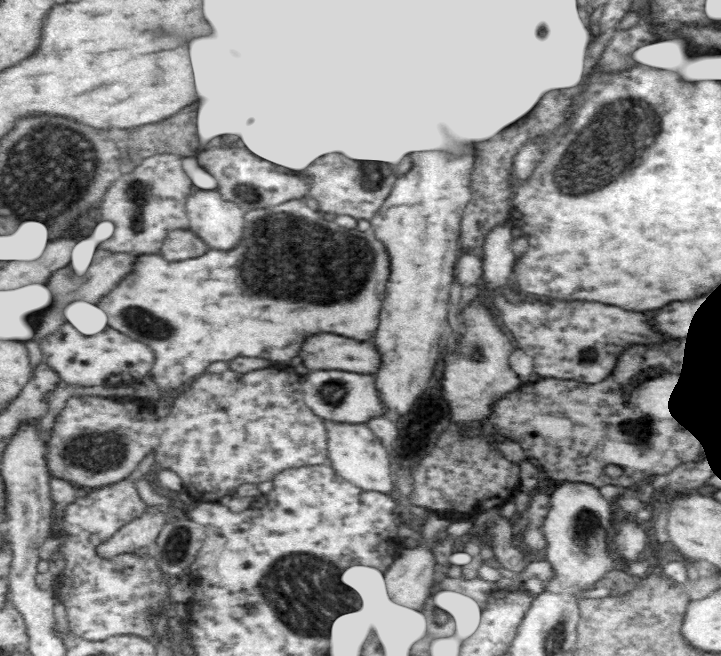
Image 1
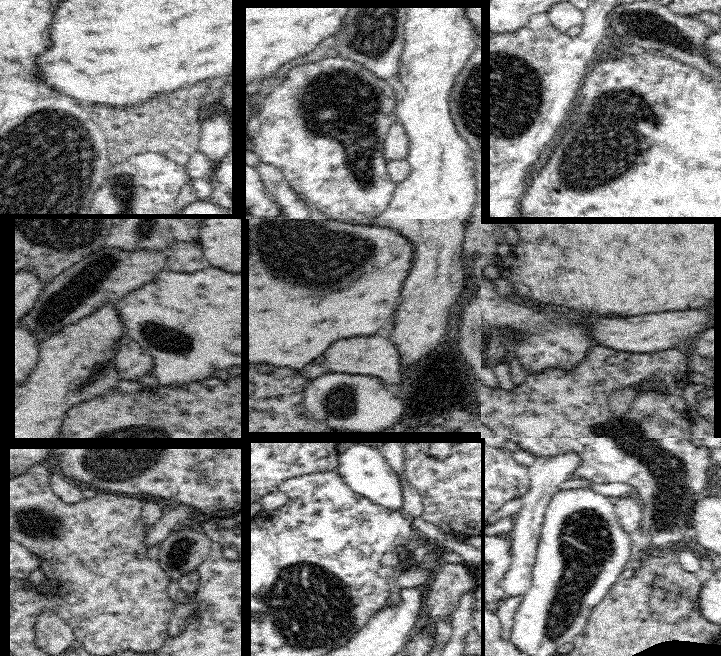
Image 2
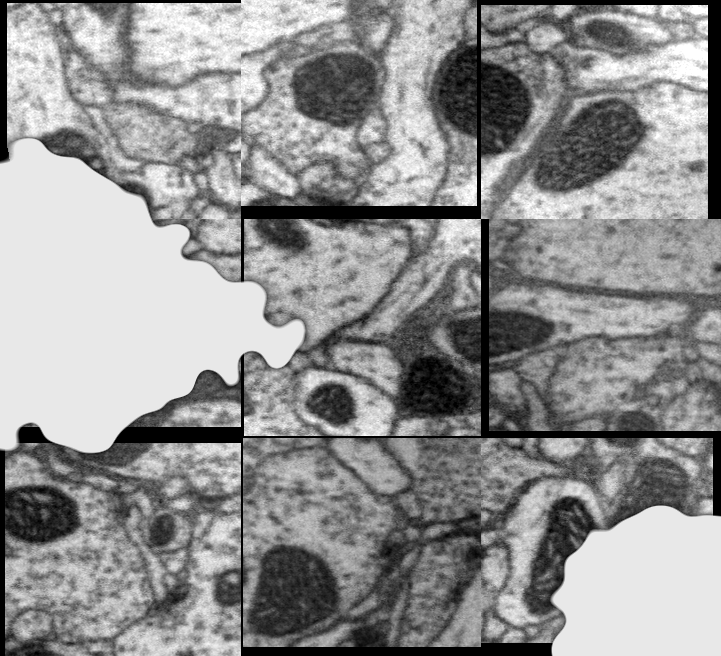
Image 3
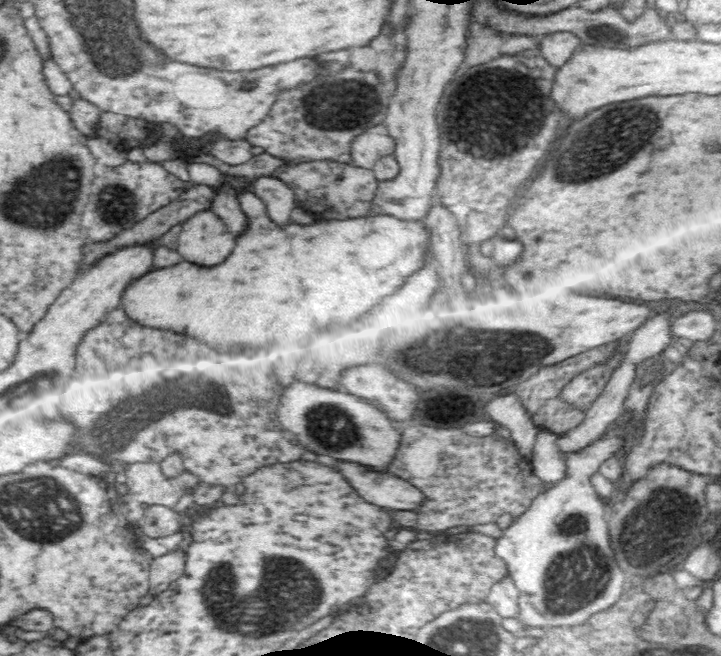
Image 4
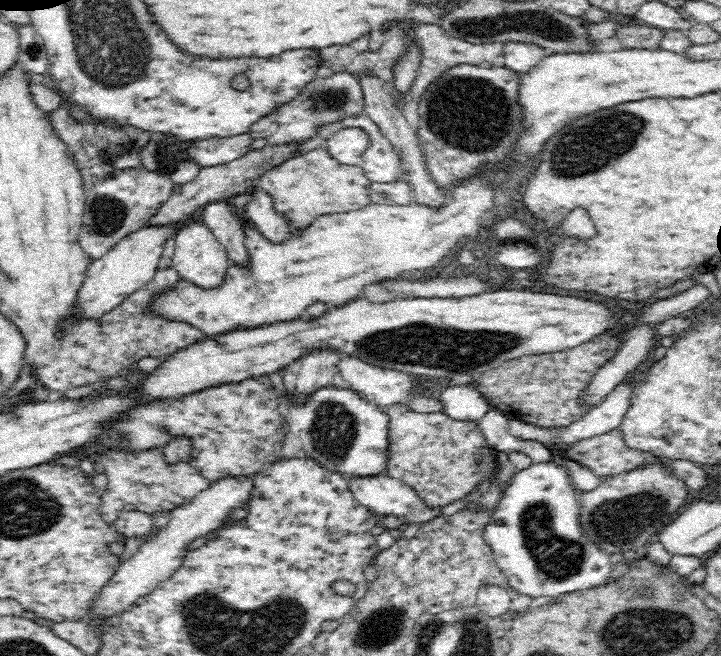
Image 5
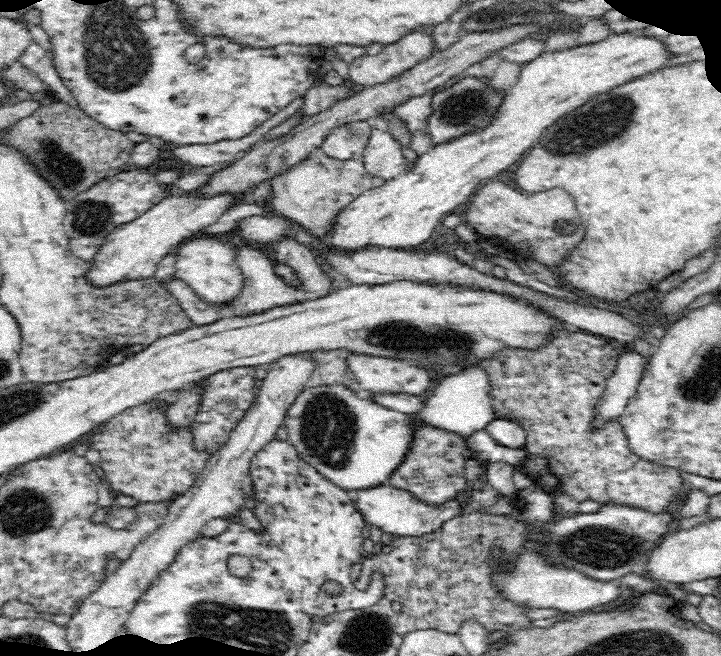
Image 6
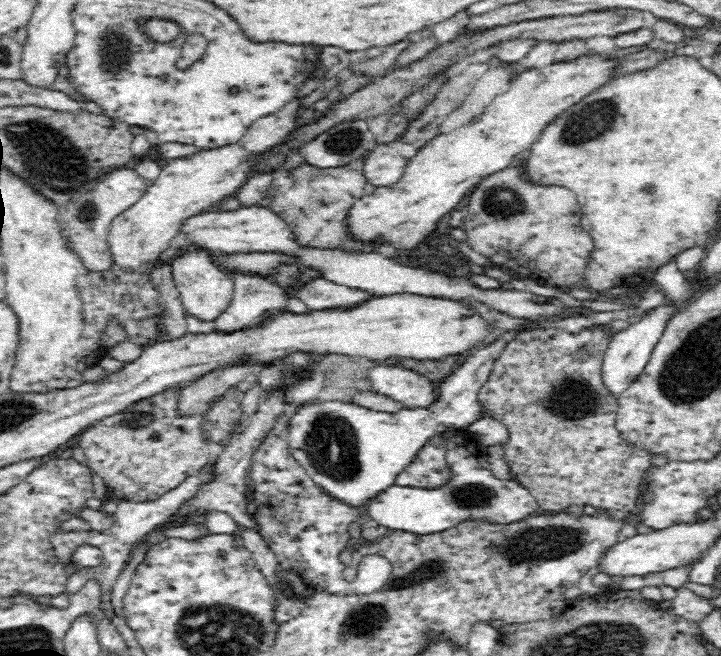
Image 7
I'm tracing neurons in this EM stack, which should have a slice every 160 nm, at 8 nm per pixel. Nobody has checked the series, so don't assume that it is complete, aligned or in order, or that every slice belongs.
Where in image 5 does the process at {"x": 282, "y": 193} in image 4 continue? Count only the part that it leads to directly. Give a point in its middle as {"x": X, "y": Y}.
{"x": 260, "y": 211}

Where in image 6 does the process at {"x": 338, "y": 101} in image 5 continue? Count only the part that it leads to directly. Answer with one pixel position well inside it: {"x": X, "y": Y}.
{"x": 317, "y": 99}

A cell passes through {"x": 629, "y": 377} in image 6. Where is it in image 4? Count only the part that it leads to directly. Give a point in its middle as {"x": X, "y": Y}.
{"x": 558, "y": 554}

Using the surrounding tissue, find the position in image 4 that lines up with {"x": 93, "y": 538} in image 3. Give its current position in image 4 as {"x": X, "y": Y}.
{"x": 99, "y": 532}

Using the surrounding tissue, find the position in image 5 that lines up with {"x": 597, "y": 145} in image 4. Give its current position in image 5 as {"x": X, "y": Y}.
{"x": 593, "y": 149}

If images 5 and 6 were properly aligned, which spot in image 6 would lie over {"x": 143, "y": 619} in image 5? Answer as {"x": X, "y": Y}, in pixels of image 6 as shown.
{"x": 154, "y": 623}

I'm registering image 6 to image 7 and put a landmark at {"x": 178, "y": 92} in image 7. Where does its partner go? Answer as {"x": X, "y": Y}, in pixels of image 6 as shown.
{"x": 180, "y": 93}

